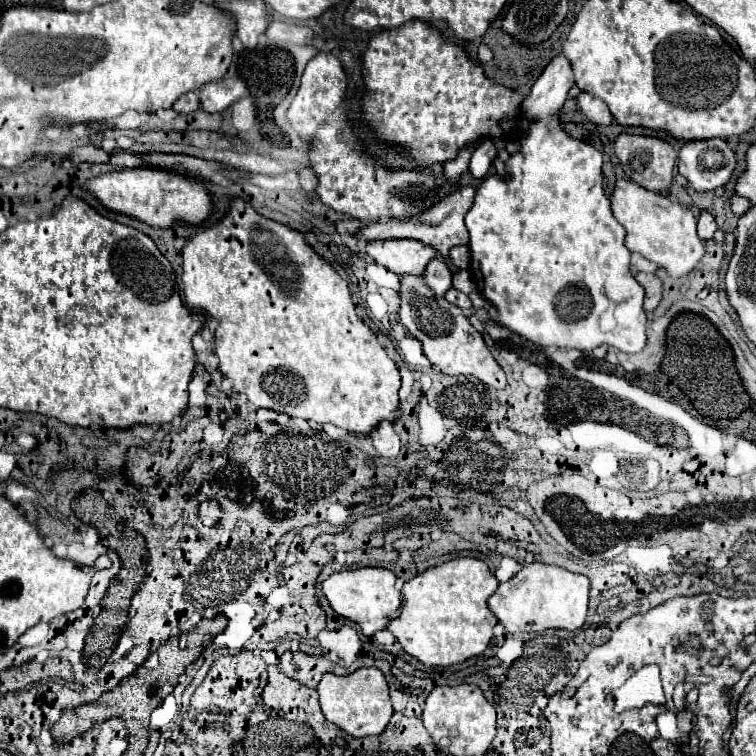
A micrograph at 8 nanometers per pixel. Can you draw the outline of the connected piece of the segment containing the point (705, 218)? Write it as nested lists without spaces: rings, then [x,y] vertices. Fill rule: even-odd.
[[[703,212],[697,220],[697,232],[699,232],[699,238],[701,240],[711,240],[713,234],[717,230],[717,224],[715,224],[715,218],[709,214],[709,212]]]

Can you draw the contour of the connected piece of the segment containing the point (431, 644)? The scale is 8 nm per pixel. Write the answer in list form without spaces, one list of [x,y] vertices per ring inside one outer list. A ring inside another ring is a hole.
[[[453,558],[403,584],[401,614],[389,622],[387,630],[407,654],[425,666],[451,666],[465,662],[467,658],[479,656],[493,638],[497,618],[493,618],[487,598],[497,586],[497,578],[483,560]]]

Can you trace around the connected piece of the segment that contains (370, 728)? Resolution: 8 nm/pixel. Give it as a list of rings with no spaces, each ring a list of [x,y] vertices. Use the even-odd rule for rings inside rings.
[[[359,668],[349,676],[325,674],[317,686],[317,692],[325,718],[353,738],[379,736],[391,720],[393,706],[389,700],[389,688],[377,668]]]

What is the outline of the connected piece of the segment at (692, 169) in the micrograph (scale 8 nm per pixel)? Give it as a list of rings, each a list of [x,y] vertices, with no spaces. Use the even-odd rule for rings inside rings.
[[[723,138],[693,140],[681,148],[681,174],[697,192],[725,186],[735,166],[735,152]]]

